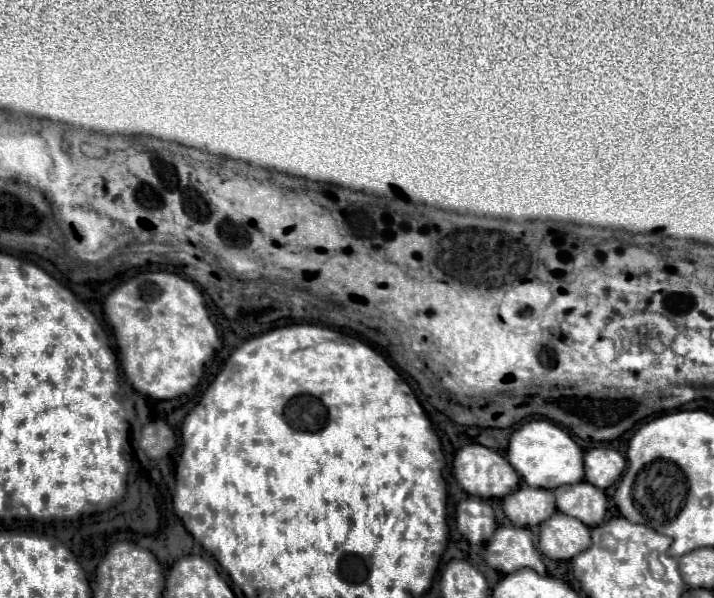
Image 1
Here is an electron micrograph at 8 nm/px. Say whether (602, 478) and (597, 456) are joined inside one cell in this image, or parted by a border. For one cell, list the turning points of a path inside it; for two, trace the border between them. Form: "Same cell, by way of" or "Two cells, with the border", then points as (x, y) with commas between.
Same cell, by way of (607, 474)

